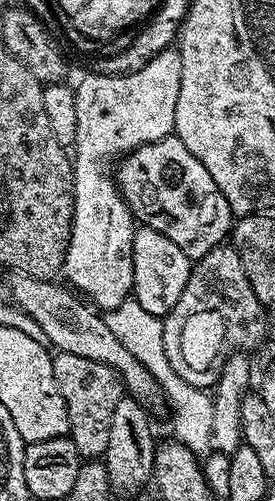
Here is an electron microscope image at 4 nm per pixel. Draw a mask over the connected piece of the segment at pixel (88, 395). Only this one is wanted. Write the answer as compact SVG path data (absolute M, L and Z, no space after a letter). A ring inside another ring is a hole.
M56 352L52 358L54 382L62 394L68 411L68 436L74 442L82 458L103 457L110 446L110 417L114 406L125 396L124 385L113 368L90 358L78 358L78 354Z

